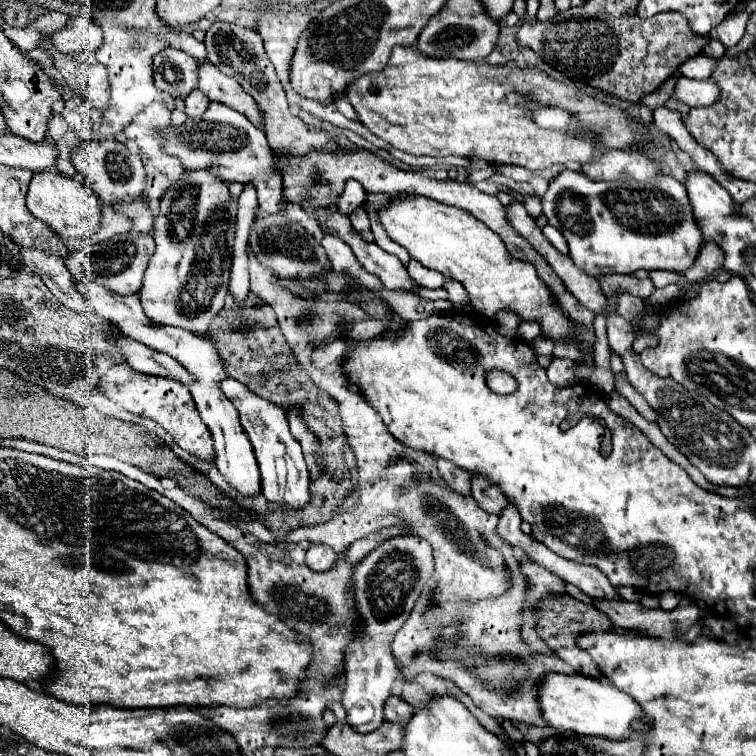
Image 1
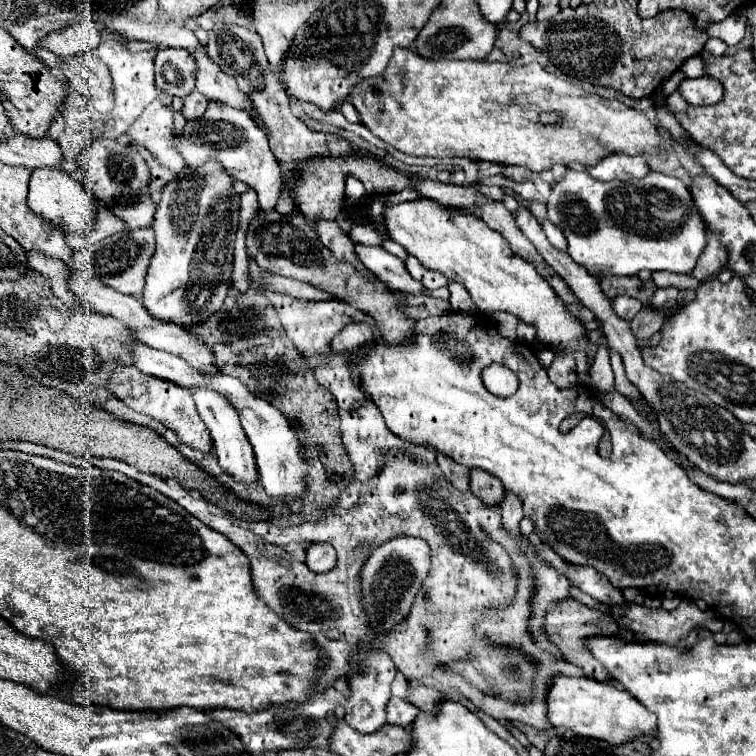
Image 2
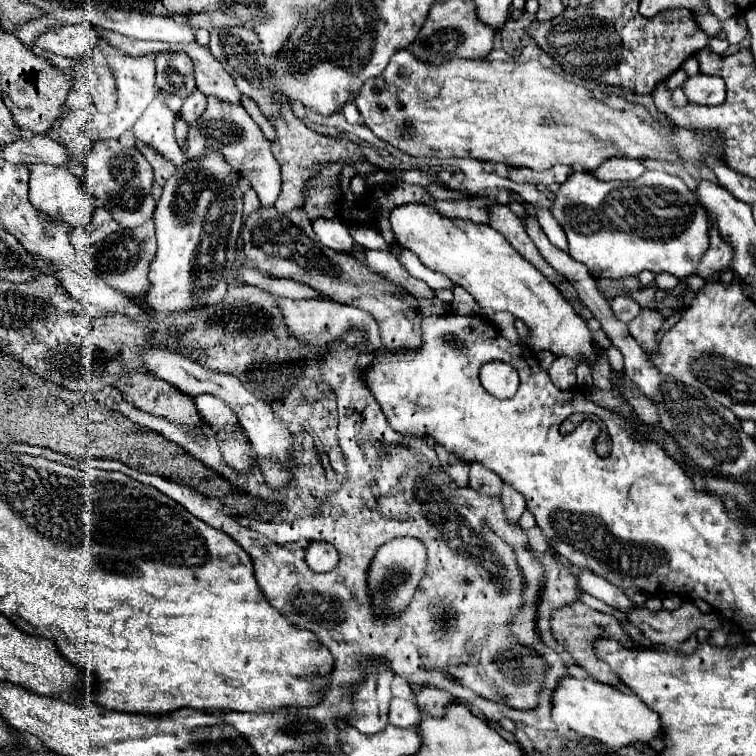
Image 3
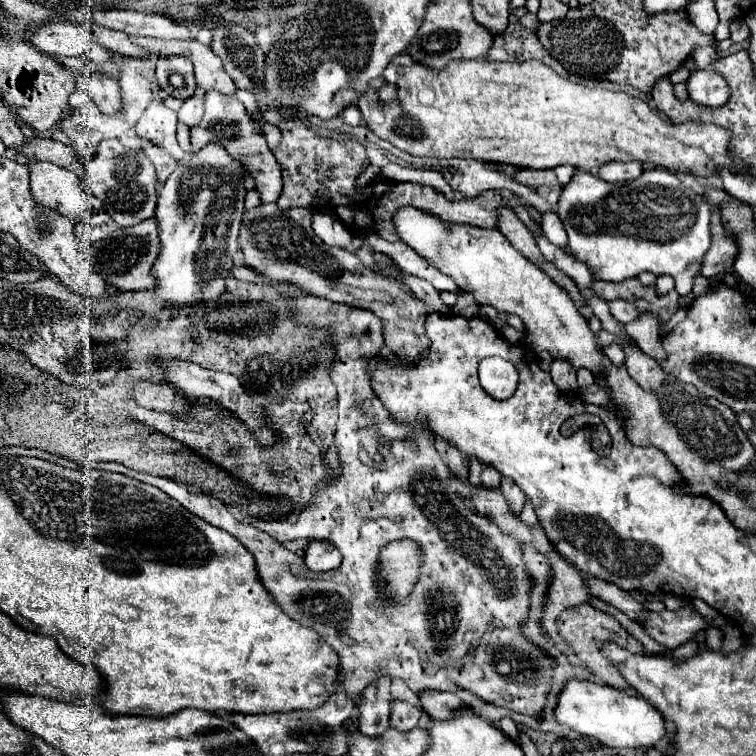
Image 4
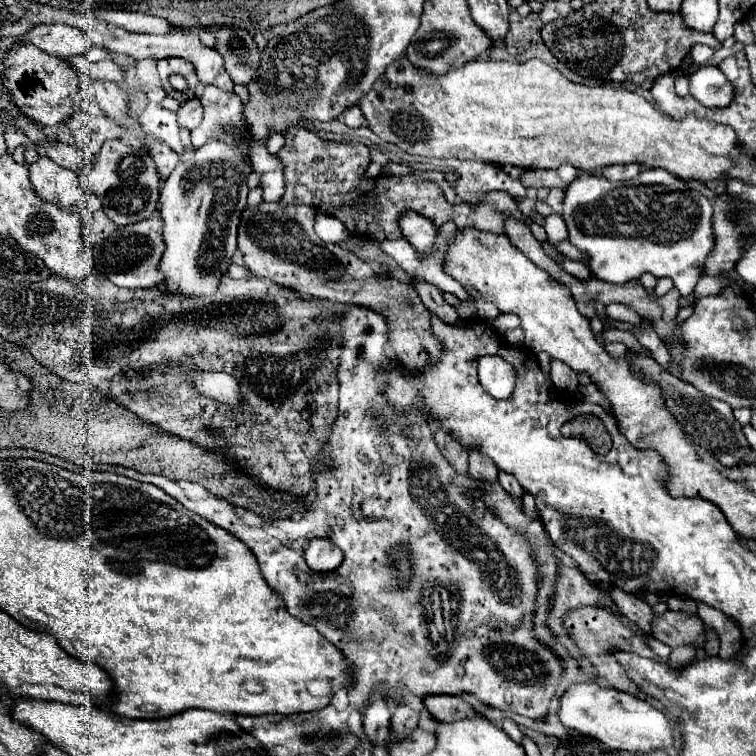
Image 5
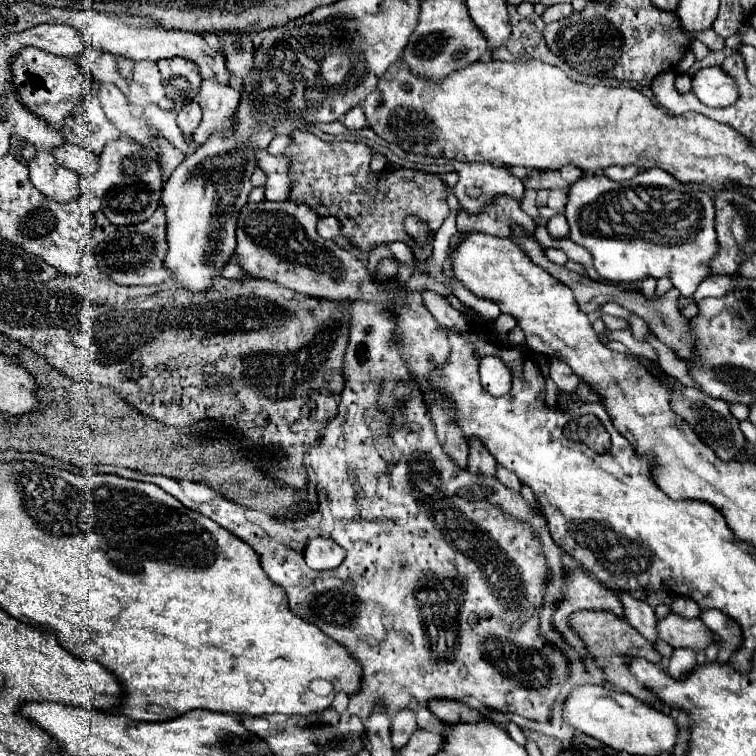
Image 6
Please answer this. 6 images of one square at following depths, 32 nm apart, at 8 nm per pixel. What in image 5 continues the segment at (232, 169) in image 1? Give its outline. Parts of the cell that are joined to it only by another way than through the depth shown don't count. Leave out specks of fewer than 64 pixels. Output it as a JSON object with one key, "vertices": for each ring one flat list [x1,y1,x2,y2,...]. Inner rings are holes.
{"vertices":[[214,84,202,86,202,108,204,118,196,130,192,130,192,146,200,148,210,138,218,138,236,146,244,134,244,118,242,118,242,102,236,92,224,92],[252,146,252,168,262,176,262,190,266,202,278,202,284,196,284,164,278,156,272,156,264,146]]}

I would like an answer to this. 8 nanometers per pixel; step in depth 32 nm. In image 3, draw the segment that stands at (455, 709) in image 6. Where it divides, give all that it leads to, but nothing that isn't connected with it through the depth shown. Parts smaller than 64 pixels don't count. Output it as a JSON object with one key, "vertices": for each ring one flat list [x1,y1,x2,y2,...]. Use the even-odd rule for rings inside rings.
{"vertices":[[420,688,420,690,414,690,414,694,416,694,418,708,422,712,434,716,434,718,444,718,446,708,460,702,450,692,444,692,444,690,438,690,438,688]]}

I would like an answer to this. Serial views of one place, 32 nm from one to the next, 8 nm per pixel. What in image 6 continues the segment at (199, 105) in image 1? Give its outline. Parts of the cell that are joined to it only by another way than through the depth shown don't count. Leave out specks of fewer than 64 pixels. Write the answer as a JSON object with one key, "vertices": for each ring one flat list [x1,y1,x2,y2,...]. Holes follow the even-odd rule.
{"vertices":[[188,102,178,110,178,128,184,134,192,134,200,124,200,120,202,120,202,110,198,102]]}

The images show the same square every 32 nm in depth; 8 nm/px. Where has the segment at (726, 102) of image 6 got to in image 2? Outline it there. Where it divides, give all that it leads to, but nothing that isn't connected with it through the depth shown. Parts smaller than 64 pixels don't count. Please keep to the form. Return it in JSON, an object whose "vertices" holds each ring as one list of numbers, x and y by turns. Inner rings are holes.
{"vertices":[[700,76,700,78,686,78,680,84,680,92,686,98,688,104,694,106,708,106,718,104,724,96,724,88,720,80,712,76]]}

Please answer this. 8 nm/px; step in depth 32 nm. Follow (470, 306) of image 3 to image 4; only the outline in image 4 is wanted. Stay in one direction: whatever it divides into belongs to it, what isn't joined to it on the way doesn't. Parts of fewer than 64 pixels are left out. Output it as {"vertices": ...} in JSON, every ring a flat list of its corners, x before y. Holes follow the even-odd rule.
{"vertices":[[462,294,462,296,458,296,458,302,456,302,456,306,454,306,454,314,458,314,458,316,462,316,462,318,476,318,478,316,478,302,470,296,470,294]]}

